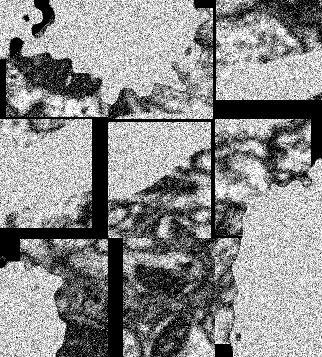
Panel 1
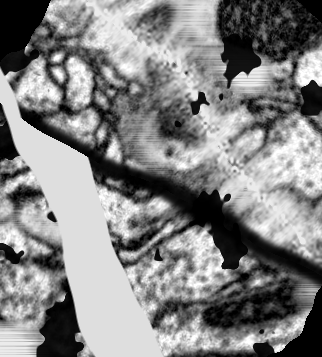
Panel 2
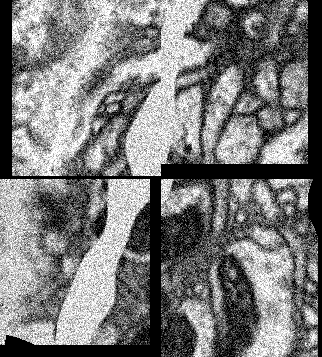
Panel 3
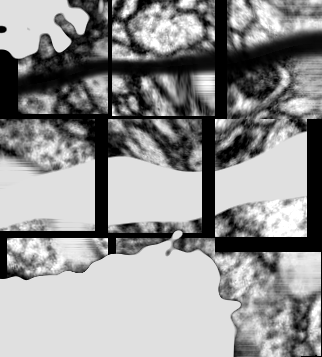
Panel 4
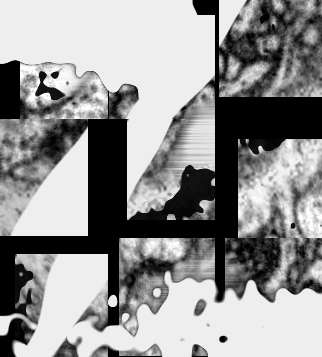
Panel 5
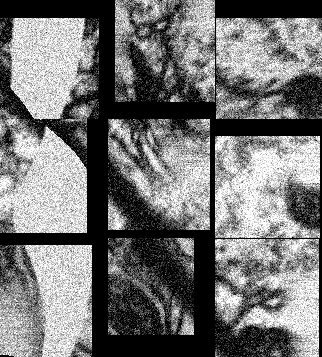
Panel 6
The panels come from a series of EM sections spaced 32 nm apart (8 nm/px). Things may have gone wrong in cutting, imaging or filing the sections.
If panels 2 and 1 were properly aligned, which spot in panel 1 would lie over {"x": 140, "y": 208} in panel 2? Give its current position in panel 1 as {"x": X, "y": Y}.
{"x": 235, "y": 194}

